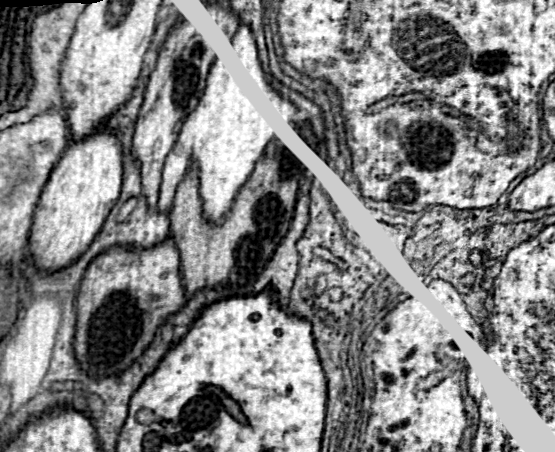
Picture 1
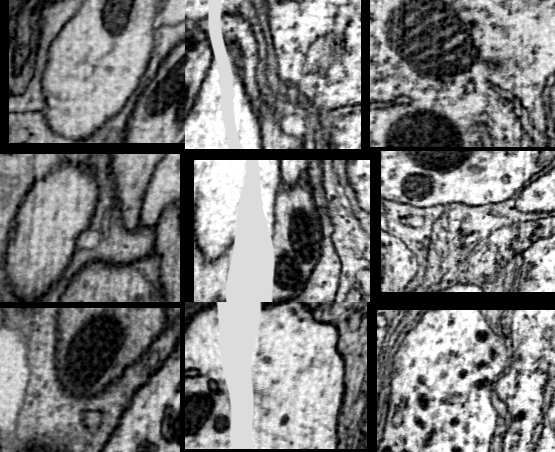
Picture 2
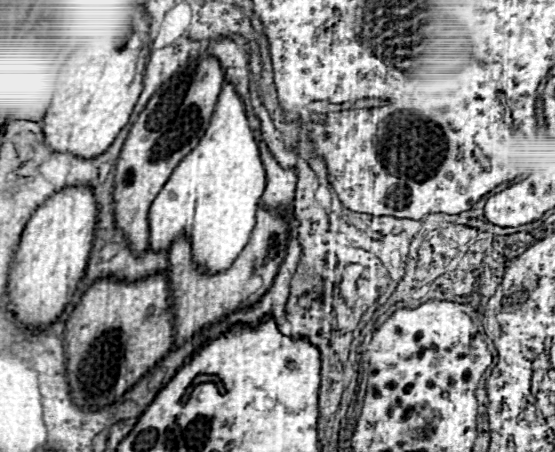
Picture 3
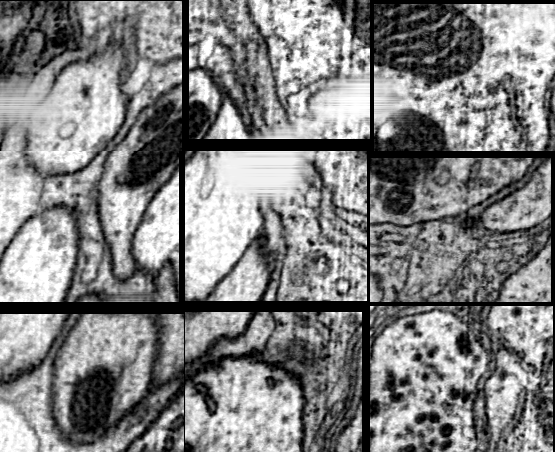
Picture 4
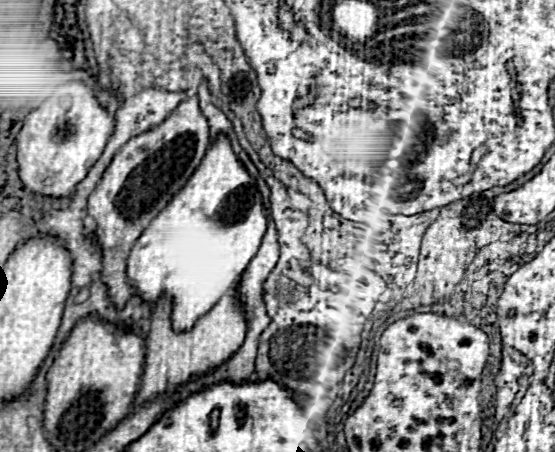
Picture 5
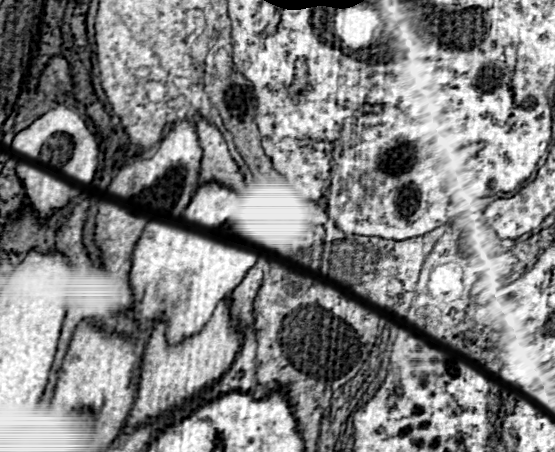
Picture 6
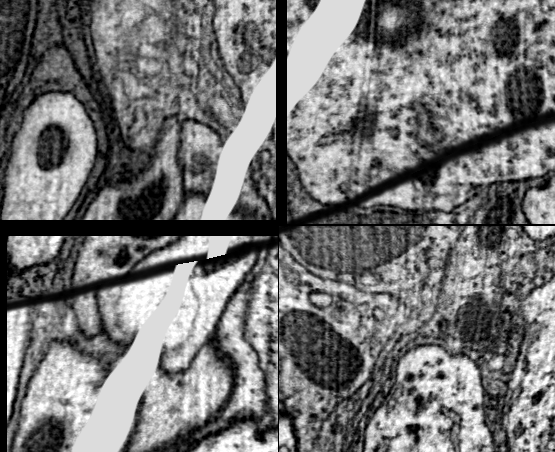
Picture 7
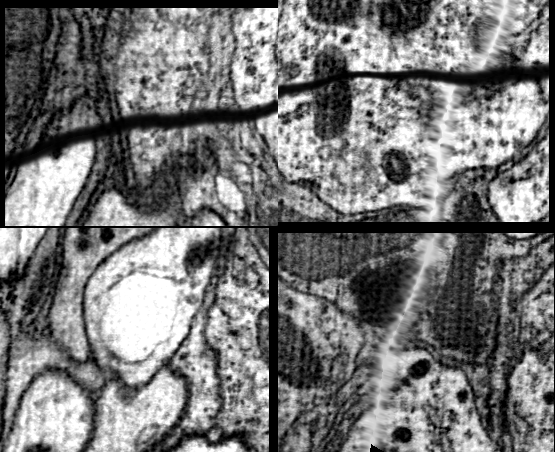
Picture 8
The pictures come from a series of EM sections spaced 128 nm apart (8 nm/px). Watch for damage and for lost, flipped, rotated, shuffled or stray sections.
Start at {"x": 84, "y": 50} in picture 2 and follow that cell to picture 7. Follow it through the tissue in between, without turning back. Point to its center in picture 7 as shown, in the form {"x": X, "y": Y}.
{"x": 57, "y": 146}

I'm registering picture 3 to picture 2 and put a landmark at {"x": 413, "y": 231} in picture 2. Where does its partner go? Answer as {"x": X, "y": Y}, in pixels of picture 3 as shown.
{"x": 385, "y": 241}

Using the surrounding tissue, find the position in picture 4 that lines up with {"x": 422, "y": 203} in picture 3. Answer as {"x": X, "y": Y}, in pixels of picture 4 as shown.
{"x": 418, "y": 210}

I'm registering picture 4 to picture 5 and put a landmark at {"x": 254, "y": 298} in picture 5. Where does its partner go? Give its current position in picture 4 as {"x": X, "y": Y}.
{"x": 252, "y": 292}

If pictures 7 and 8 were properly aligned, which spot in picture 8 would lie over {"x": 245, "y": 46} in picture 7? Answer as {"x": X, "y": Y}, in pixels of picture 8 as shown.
{"x": 263, "y": 81}

